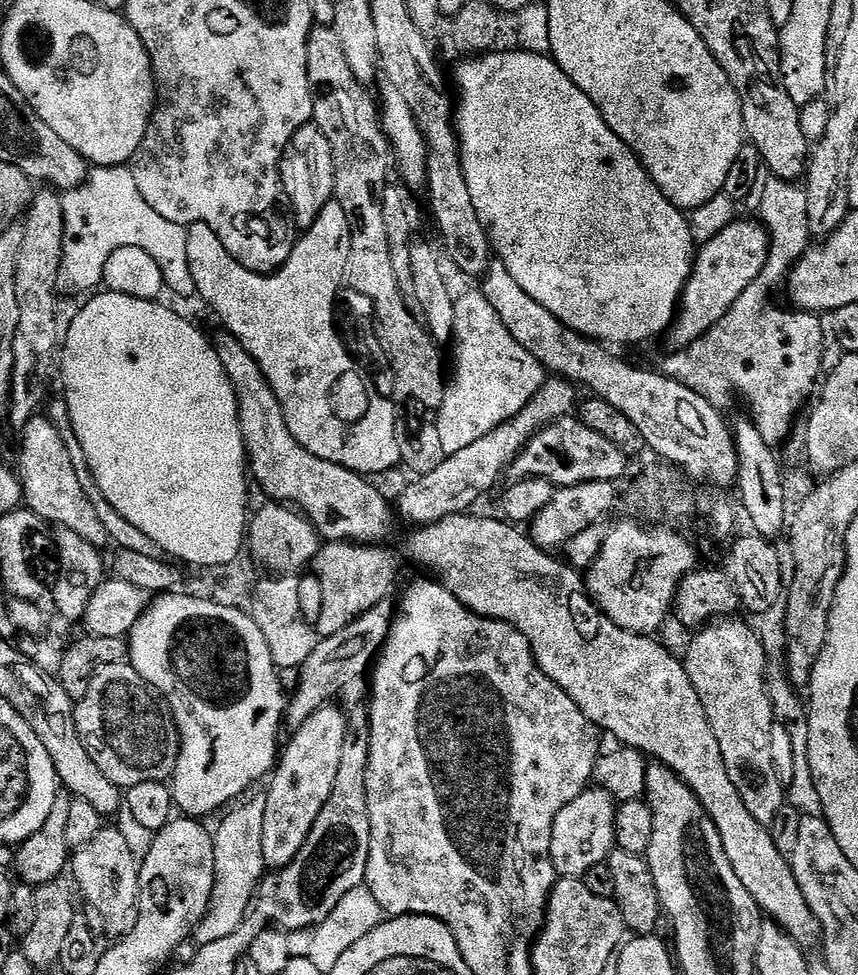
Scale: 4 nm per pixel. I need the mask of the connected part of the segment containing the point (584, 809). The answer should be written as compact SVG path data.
M588 788L575 800L568 803L559 811L558 817L555 818L552 827L551 838L553 843L553 864L559 877L565 879L579 879L596 865L603 864L607 861L610 853L616 846L616 802L608 792L597 788Z

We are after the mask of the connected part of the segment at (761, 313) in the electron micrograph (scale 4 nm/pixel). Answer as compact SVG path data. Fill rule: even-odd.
M768 178L768 181L763 181L762 190L763 188L758 220L768 230L768 257L762 274L758 274L758 278L746 288L742 298L734 302L732 309L704 337L695 340L689 348L669 351L669 356L658 364L658 371L682 386L690 386L694 394L702 394L706 402L721 410L727 409L727 404L735 398L737 392L748 403L748 408L752 411L749 412L750 419L758 426L762 438L766 438L768 444L779 446L791 434L792 427L796 424L796 415L803 410L804 403L813 399L812 391L815 388L817 391L818 381L821 379L820 367L824 364L826 324L825 321L824 324L820 321L823 319L819 315L803 310L787 312L772 301L772 291L787 281L793 264L801 260L808 251L813 234L806 214L806 194L799 183Z

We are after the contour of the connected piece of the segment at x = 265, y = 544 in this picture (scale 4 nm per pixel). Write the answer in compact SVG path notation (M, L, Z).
M279 502L265 503L265 508L255 509L249 521L246 544L249 555L261 569L269 568L272 574L300 574L316 559L322 547L315 526L304 513Z

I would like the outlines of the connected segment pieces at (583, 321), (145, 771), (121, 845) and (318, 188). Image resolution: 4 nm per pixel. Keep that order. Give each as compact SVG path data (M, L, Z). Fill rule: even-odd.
M493 50L475 58L465 59L463 61L465 64L457 66L456 84L460 87L460 100L458 96L458 103L454 108L454 123L456 125L456 135L460 138L460 161L462 162L462 170L466 174L466 186L470 186L470 198L474 201L474 210L478 210L478 218L486 230L488 241L492 243L493 253L498 257L499 263L506 266L510 278L514 278L514 282L518 282L518 286L522 286L522 290L526 294L530 294L530 298L534 298L534 302L538 302L543 308L550 310L550 314L554 314L554 318L558 318L566 327L572 328L575 332L580 333L580 335L587 336L589 340L613 346L612 344L640 344L643 340L652 340L655 336L662 335L663 332L665 335L671 329L672 321L676 318L676 313L680 306L680 296L684 292L686 282L690 278L694 257L698 251L697 245L692 239L692 226L689 217L681 209L675 208L672 202L666 198L666 194L662 194L662 190L658 190L658 186L653 182L650 174L644 168L644 163L632 153L632 148L626 146L626 142L622 142L622 138L618 138L618 134L614 134L614 130L610 130L610 126L602 118L602 114L595 102L557 66L551 55L523 50L515 50L516 52L500 51Z
M131 663L106 665L98 669L89 682L86 696L75 701L74 715L80 741L86 746L90 758L94 758L98 770L102 770L102 774L106 774L117 788L127 790L139 783L171 781L180 757L180 731L176 729L176 720L164 697L150 682L146 682L146 678L142 678L142 674L138 674Z
M104 826L95 839L71 857L70 875L80 883L80 892L88 899L88 904L104 919L104 928L112 938L125 936L132 931L136 921L136 907L140 901L140 864L138 856L132 853L132 844L116 828Z
M314 122L299 128L288 144L280 160L280 182L283 195L288 196L292 206L295 227L307 231L317 220L318 214L335 197L333 151L330 150L329 139Z

